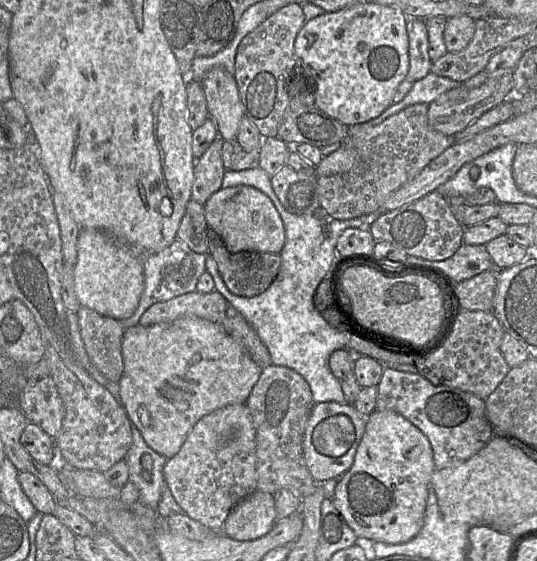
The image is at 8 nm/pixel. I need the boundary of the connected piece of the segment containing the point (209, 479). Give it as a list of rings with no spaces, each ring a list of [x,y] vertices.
[[[246,404],[228,405],[202,417],[179,452],[166,461],[163,476],[184,514],[221,532],[232,508],[257,490],[256,431]]]

